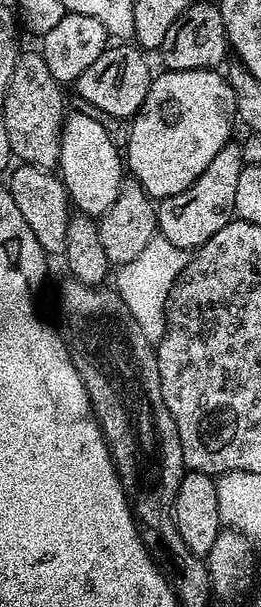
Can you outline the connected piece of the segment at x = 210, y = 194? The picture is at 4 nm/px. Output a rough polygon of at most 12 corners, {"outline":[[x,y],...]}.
{"outline":[[232,142],[189,194],[157,204],[157,232],[194,250],[234,217],[243,169]]}

